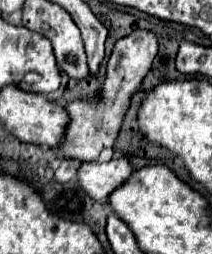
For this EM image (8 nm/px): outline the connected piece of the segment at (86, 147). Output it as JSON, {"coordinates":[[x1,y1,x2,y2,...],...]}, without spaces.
{"coordinates":[[134,31,128,37,122,37,120,41,116,41,114,51,108,59,106,79,100,91,96,93,96,97,92,101,86,101,86,99,72,101,66,107,70,115,70,123,66,129,66,139,60,147,66,153,66,157,78,159,78,161,92,161,100,155,104,147,114,145,116,135,120,131,122,117,130,107,130,99,140,89,146,73,152,67,156,53,158,53,158,39,154,33,148,33,148,31]]}

